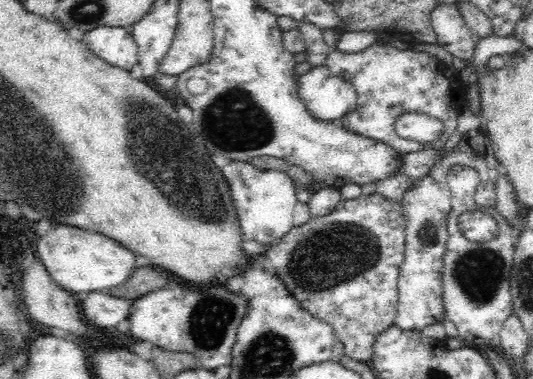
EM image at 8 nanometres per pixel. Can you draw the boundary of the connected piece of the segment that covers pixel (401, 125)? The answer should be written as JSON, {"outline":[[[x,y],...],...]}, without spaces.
{"outline":[[[404,113],[395,121],[395,132],[400,137],[418,142],[436,141],[444,129],[440,119],[419,113]]]}

